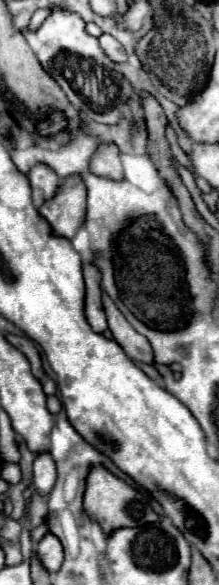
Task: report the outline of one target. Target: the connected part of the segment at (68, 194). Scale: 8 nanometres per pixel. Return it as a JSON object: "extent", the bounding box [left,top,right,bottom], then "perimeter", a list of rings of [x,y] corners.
{"extent":[40,176,86,240],"perimeter":[[[80,176],[62,180],[56,196],[42,204],[40,214],[50,222],[58,236],[72,240],[86,218],[86,188]]]}

